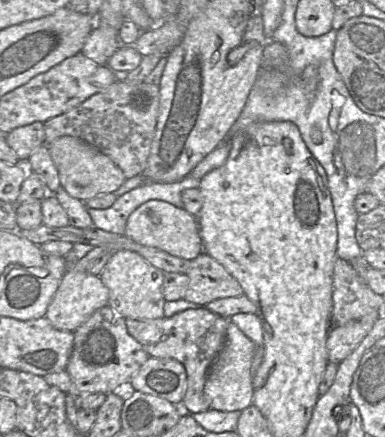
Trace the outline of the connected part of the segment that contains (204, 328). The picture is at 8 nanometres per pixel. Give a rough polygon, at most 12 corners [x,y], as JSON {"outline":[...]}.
{"outline":[[206,307],[125,319],[149,356],[184,365],[182,404],[208,411],[204,385],[228,319]]}

